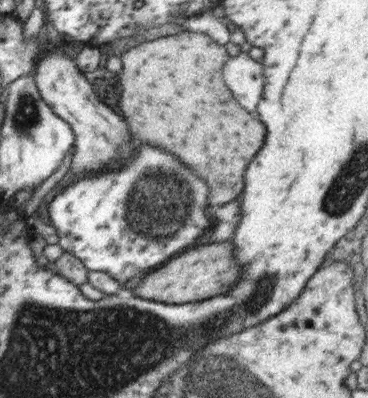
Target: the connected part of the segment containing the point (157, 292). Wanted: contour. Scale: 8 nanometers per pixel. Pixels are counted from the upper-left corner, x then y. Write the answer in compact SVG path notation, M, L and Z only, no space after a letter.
M205 242L197 244L198 248L188 248L178 258L162 264L160 270L148 273L132 291L136 297L153 302L196 302L206 298L226 294L241 279L243 272L233 257L234 245L226 242Z

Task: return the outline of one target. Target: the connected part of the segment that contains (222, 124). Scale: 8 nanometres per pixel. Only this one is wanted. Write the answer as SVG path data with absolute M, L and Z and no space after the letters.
M182 31L131 48L121 55L121 60L124 68L120 72L120 82L124 94L120 98L120 108L132 134L142 142L166 148L196 170L210 186L210 206L220 206L238 198L244 188L244 170L262 148L266 128L260 120L252 118L226 88L222 68L228 60L228 52L224 45L220 46L207 34Z

